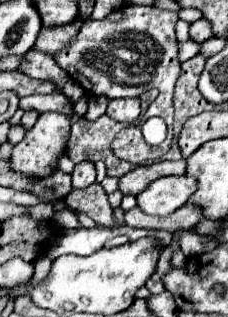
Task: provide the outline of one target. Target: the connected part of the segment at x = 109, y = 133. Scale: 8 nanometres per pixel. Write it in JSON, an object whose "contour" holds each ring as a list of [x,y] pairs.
{"contour":[[[107,114],[99,116],[93,122],[85,116],[77,118],[71,126],[65,156],[71,158],[75,164],[83,160],[103,160],[107,164],[107,176],[127,174],[129,170],[133,170],[133,166],[129,162],[119,162],[119,158],[111,154],[111,142],[123,126],[127,124],[115,122],[113,118],[107,118]]]}

